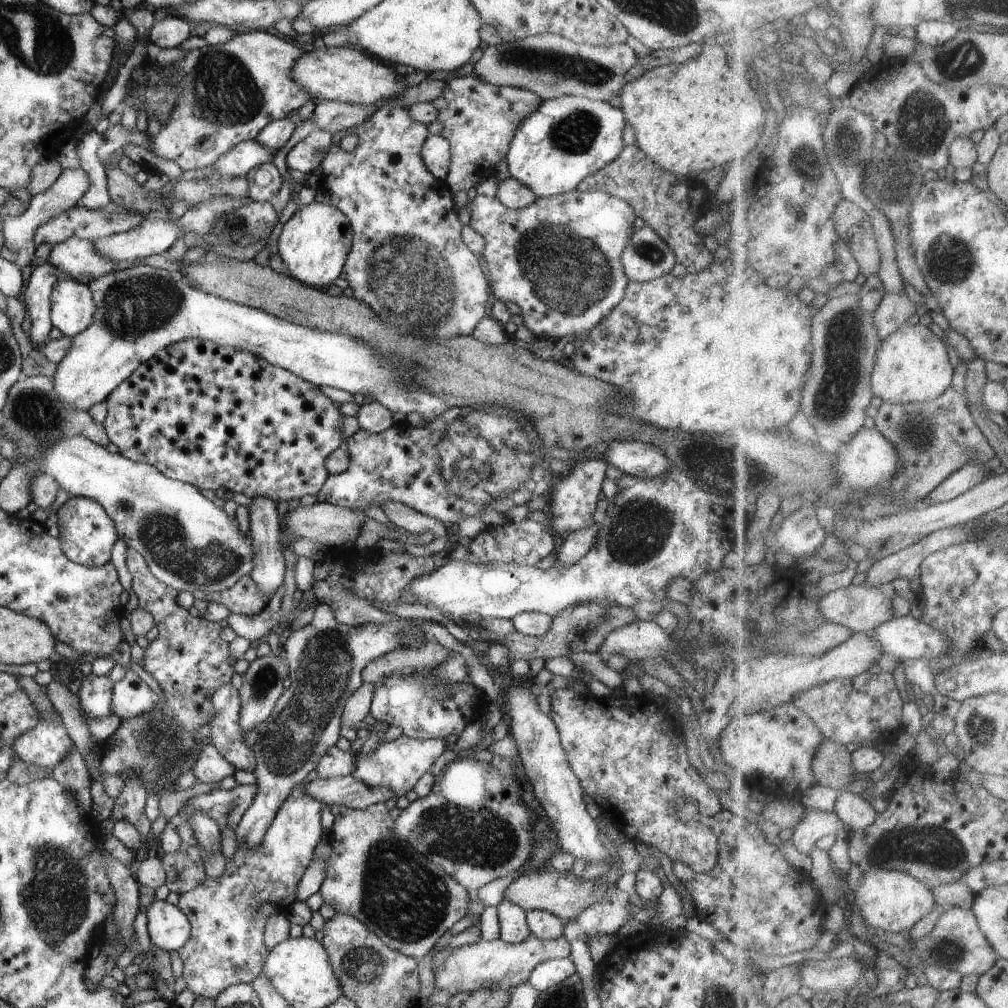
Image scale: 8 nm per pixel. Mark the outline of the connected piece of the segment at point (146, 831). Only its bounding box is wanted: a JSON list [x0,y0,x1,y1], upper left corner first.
[110,776,152,844]

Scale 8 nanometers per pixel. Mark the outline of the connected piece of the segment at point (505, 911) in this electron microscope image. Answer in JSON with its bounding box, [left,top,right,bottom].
[497,900,531,943]

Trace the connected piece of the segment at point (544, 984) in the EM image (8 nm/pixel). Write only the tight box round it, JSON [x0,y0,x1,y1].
[528,957,575,993]

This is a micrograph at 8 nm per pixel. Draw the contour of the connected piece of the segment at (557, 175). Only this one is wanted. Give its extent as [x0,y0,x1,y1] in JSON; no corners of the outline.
[505,95,626,198]

